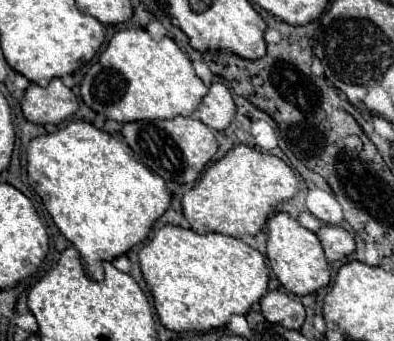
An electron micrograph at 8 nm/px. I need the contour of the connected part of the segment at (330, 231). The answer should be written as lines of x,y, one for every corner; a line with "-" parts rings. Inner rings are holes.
323,225
317,231
317,237
319,237
319,241
323,245
323,251
325,251
325,257
329,261
339,261
343,257
353,255
353,251
355,251
355,239
343,227

